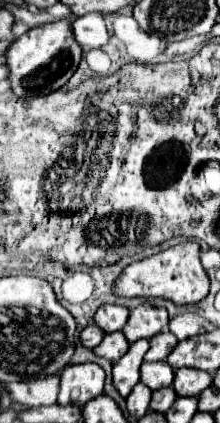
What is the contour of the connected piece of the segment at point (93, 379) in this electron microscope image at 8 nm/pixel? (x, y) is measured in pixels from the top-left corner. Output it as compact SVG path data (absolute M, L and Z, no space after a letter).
M76 364L66 366L60 372L58 404L84 406L92 398L102 394L104 370L98 364Z

